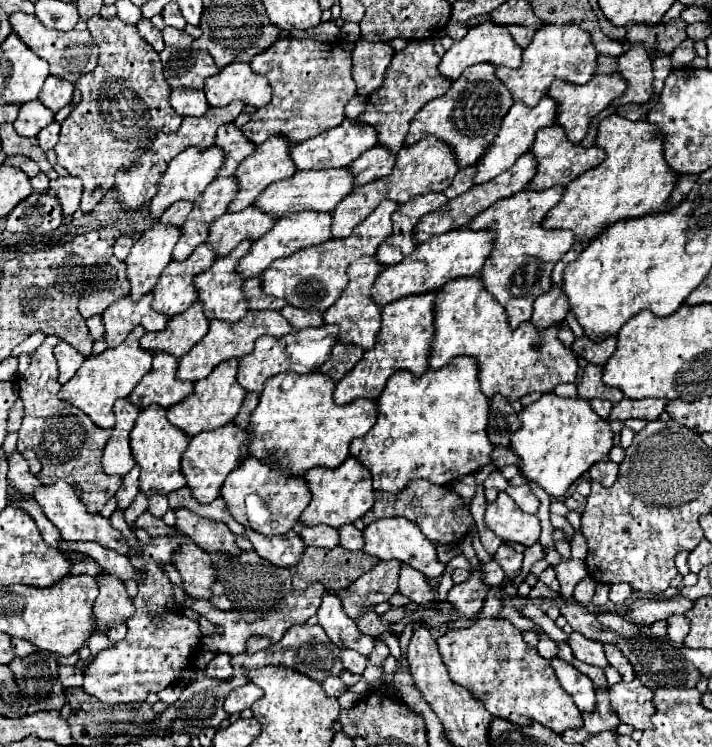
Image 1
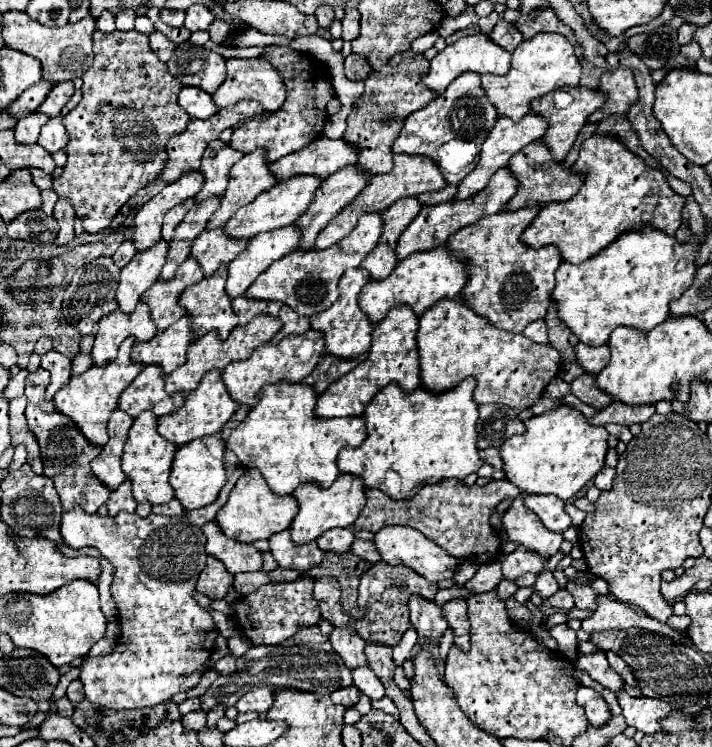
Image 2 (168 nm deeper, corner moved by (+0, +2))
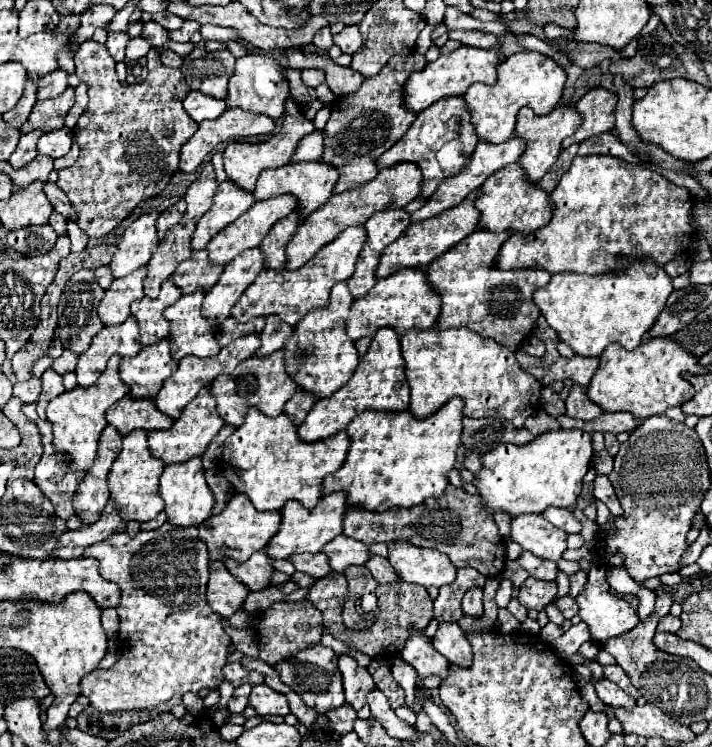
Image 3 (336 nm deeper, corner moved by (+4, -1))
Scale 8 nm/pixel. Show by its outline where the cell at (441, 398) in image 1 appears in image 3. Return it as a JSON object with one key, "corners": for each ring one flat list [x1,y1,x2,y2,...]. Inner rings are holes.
{"corners":[[452,398,438,412,416,420,408,410,400,414,362,412,348,424,350,450,342,468,324,476,322,494,346,492,348,506,386,512,394,506,412,508,430,496,440,496,448,486,446,474,456,466,456,448,462,434,462,400]]}

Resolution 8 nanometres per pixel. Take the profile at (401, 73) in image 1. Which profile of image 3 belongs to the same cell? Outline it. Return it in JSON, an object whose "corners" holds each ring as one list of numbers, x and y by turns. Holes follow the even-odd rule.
{"corners":[[412,52,408,56,392,56,392,60,388,60,378,76,366,78,362,82,358,92,340,96,332,102,332,114,328,124,324,126,324,152,320,162,332,164,340,172,334,194,346,192,376,178,378,156,392,148,406,134,416,118,402,106,402,86,412,72,418,72,424,66,426,60,418,52]]}

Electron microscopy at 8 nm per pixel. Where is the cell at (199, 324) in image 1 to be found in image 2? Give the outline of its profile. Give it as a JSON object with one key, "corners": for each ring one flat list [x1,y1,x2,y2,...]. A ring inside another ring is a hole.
{"corners":[[180,317,172,327,160,331,152,341,136,343,132,347,132,361,136,363,158,363,164,375,170,375,178,365,186,361,188,345,192,343,192,317]]}

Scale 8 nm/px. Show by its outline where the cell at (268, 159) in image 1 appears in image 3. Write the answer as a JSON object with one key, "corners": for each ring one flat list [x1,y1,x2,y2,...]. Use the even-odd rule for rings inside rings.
{"corners":[[226,180,218,186,214,194,212,208,198,220,190,248,192,250,204,250,206,244,212,240,214,234,218,234,222,228,232,224,242,212,246,212,254,204,252,194,240,190,234,182]]}

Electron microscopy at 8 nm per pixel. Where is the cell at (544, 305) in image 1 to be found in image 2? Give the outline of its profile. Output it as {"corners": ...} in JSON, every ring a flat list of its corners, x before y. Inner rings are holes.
{"corners":[[540,319,540,321,532,321,532,323,524,329,524,335,530,337,534,343,548,343,546,321,544,321,544,319]]}

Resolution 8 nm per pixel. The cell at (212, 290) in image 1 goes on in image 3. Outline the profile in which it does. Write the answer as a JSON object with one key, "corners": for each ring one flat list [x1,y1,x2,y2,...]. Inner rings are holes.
{"corners":[[204,292,188,294,164,310,166,320,172,322,168,338,174,362,178,362,184,356,208,358,220,352,212,326,200,314,202,300]]}

